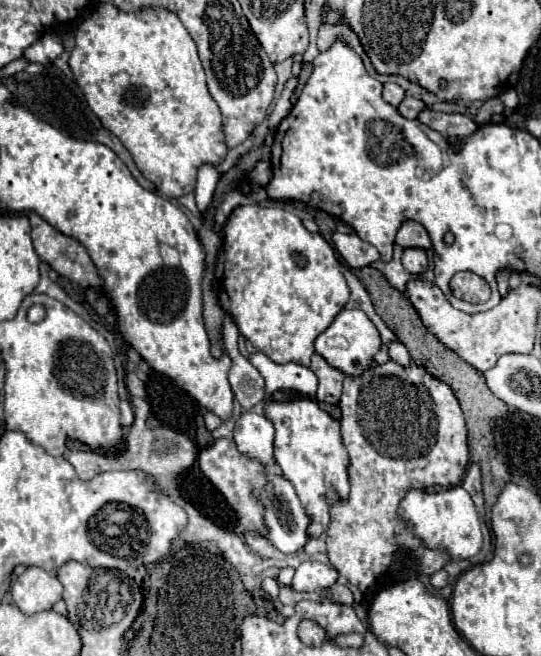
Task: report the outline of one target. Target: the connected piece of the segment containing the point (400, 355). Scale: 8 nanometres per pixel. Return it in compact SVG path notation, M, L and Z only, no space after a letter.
M393 342L389 344L389 356L393 362L401 364L401 366L411 366L411 356L409 356L409 350L401 344L401 342Z

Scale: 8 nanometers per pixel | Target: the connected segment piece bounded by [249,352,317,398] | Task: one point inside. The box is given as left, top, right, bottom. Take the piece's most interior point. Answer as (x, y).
(290, 376)

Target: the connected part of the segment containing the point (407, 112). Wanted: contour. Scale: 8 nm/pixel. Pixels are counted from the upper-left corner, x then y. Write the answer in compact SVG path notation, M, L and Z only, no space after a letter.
M403 98L403 102L397 106L397 112L403 116L403 118L417 118L417 114L425 110L425 104L417 98Z

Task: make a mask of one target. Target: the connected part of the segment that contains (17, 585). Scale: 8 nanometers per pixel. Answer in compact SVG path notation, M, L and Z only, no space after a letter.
M29 566L21 576L15 576L11 584L13 604L27 616L51 610L61 598L63 584L55 574L49 574L37 566Z

